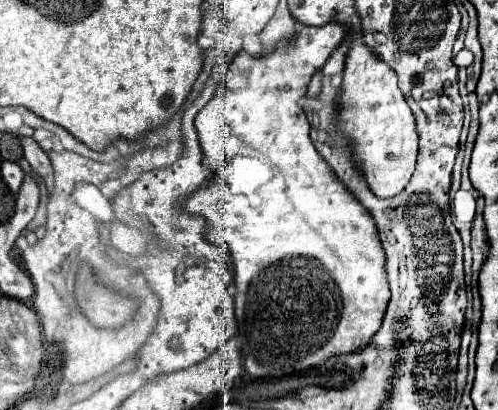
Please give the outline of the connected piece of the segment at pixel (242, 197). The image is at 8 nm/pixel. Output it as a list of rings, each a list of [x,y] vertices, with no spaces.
[[[327,23],[325,27],[301,25],[299,31],[291,35],[291,39],[283,39],[267,55],[253,57],[245,49],[239,51],[227,77],[217,87],[213,99],[197,113],[197,119],[195,119],[201,149],[205,155],[205,163],[209,167],[217,169],[217,175],[211,181],[207,181],[199,191],[195,191],[195,195],[187,197],[183,201],[183,209],[197,213],[197,215],[203,215],[211,223],[207,239],[211,243],[229,247],[229,251],[233,255],[235,289],[237,289],[235,291],[235,315],[237,315],[237,323],[239,323],[243,369],[255,379],[283,375],[285,373],[285,361],[291,361],[295,365],[299,363],[297,365],[299,369],[309,369],[309,367],[321,365],[321,361],[327,361],[329,357],[347,355],[347,353],[355,353],[359,349],[365,349],[371,343],[373,335],[379,331],[383,315],[387,311],[387,303],[391,299],[391,291],[389,291],[389,283],[387,283],[387,269],[385,269],[385,251],[383,251],[383,245],[379,239],[377,225],[375,225],[369,209],[365,205],[361,205],[359,199],[335,177],[329,163],[315,149],[315,145],[309,137],[309,121],[307,121],[307,115],[303,109],[303,97],[307,93],[307,85],[309,85],[313,73],[325,65],[325,61],[343,43],[343,39],[345,39],[345,27],[341,23]]]

